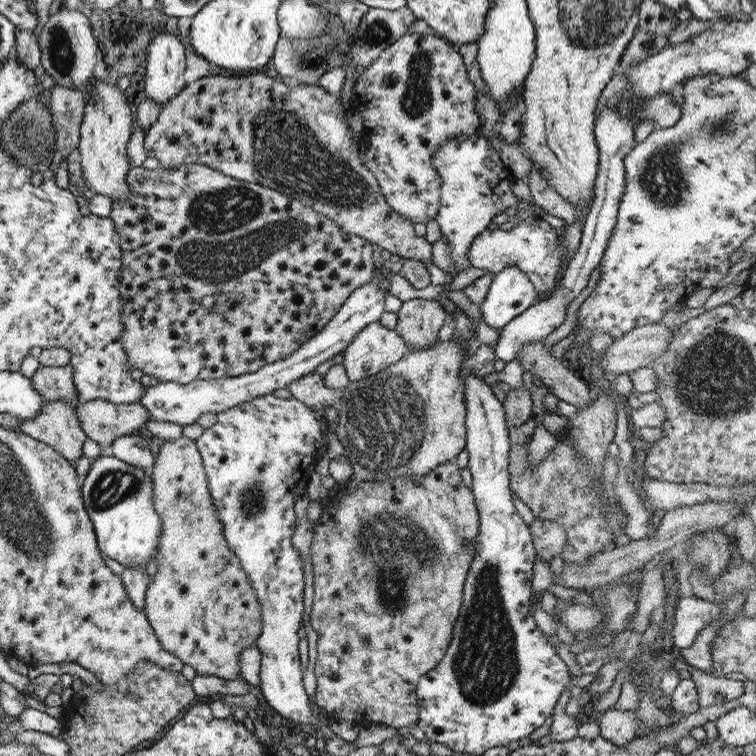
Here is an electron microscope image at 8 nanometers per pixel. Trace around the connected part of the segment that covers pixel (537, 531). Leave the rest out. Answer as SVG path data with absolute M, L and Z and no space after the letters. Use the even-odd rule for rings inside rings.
M534 518L528 525L534 553L543 559L543 562L549 563L551 558L560 557L563 547L566 543L566 530L555 521Z

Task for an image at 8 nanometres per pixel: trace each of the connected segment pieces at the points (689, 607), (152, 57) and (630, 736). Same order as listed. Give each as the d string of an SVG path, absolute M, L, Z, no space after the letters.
M677 596L677 604L673 611L673 627L671 635L673 644L679 650L689 647L703 629L707 629L714 620L719 619L723 609L713 607L709 601L692 597Z
M161 31L150 38L144 65L147 100L163 104L184 87L184 46L174 34Z
M613 707L598 714L594 720L600 730L599 737L617 746L631 743L636 738L636 728L640 726L633 711Z

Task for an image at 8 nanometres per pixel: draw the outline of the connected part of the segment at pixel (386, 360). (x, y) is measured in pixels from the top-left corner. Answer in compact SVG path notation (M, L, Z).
M379 322L366 324L342 350L342 365L349 381L377 374L383 367L397 362L409 350L406 342L394 330L387 330Z

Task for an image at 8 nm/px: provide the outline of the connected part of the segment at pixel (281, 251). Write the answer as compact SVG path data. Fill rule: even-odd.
M189 164L177 167L177 169L163 169L157 168L156 170L145 170L141 167L131 168L127 172L126 176L127 191L131 193L129 200L123 200L123 202L113 201L111 204L111 211L108 217L113 221L118 234L118 247L121 249L121 270L120 281L118 284L118 299L121 301L121 324L122 329L119 333L118 340L120 340L121 348L126 356L126 363L128 368L141 370L142 374L147 376L153 376L157 381L161 382L176 382L179 384L187 384L192 380L207 380L207 379L221 379L225 377L239 376L247 374L248 372L255 372L258 368L261 368L263 364L269 364L276 360L281 360L286 356L289 356L294 350L297 350L306 340L309 340L314 334L317 334L323 326L325 326L332 316L341 308L341 305L347 300L349 293L365 283L369 282L369 279L373 276L373 256L371 255L371 245L362 238L343 232L339 230L339 227L328 218L325 218L322 214L317 214L313 209L301 205L299 201L295 199L289 199L289 197L273 191L267 187L263 187L254 182L243 182L236 178L224 176L221 172L207 168L201 164Z

